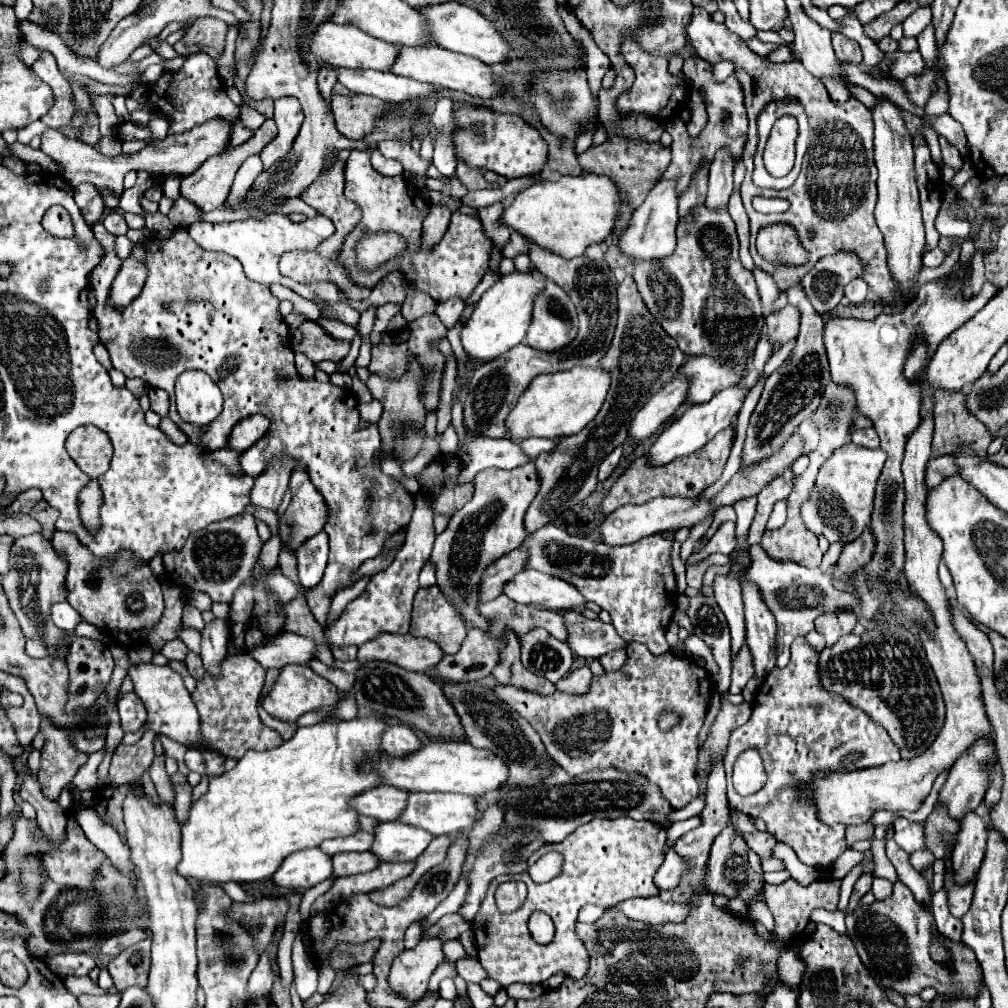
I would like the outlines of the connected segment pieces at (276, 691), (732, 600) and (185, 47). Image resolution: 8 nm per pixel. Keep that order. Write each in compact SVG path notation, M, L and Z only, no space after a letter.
M288 664L282 668L272 692L264 698L262 706L264 710L282 720L282 722L296 722L302 714L322 708L322 706L334 706L338 702L338 690L336 686L332 686L328 680L324 680L322 676L314 674L308 666L298 666L298 664Z
M716 576L714 580L714 598L718 606L722 608L730 634L732 634L732 660L740 652L744 640L746 640L746 630L744 630L744 602L742 602L742 590L740 582L736 578L728 576Z
M198 18L186 32L186 36L174 44L174 50L180 56L206 52L218 63L226 46L228 24L218 18Z

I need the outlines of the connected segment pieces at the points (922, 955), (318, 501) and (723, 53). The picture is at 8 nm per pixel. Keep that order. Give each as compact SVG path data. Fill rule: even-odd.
M900 880L894 884L892 898L886 898L886 902L874 902L870 906L860 904L850 914L846 914L846 934L854 942L864 966L874 974L880 974L880 978L874 980L884 988L896 990L900 994L918 994L922 988L930 986L944 996L968 994L976 998L982 970L974 952L966 944L956 946L940 934L942 942L946 942L952 952L954 970L936 964L930 958L934 936L932 916L916 902L910 888L904 886Z
M296 470L290 476L292 502L286 512L280 516L280 540L282 546L288 546L294 554L296 550L312 536L320 534L328 518L328 508L316 486L312 486L304 470Z
M694 8L692 12L692 22L688 26L688 38L690 44L696 50L696 56L716 64L720 60L732 60L736 64L736 78L740 80L744 94L746 94L746 110L748 110L748 120L750 128L758 130L756 118L760 110L768 102L778 102L786 98L798 100L810 122L810 132L812 132L812 142L808 146L808 154L804 156L802 172L798 180L794 182L792 188L788 190L760 190L752 184L752 162L754 150L744 150L744 164L746 164L746 178L742 182L742 202L744 208L750 216L750 254L754 258L756 268L768 272L776 286L784 292L792 286L796 286L802 276L822 258L830 256L836 252L854 252L860 256L860 262L864 266L864 272L860 278L874 290L876 302L882 306L892 306L902 300L902 290L900 284L892 278L888 264L886 264L886 246L884 238L876 226L874 220L874 204L876 204L876 166L874 166L874 125L872 112L860 100L850 98L844 104L834 104L820 82L820 78L814 78L804 70L800 62L784 62L784 64L772 64L766 58L760 58L754 54L748 44L732 34L724 24L712 22L712 16L704 8ZM754 196L764 196L764 198L786 198L792 202L790 210L786 216L762 216L752 208L752 198ZM770 224L790 224L802 248L808 252L808 262L798 268L798 270L780 270L772 264L768 264L760 254L756 252L756 234ZM814 230L816 238L808 238L808 232Z

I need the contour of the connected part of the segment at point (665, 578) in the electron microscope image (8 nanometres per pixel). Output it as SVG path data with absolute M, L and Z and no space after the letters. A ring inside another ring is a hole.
M554 524L528 534L528 568L572 582L586 600L598 604L612 618L612 626L626 642L642 642L652 654L670 650L666 628L676 612L676 578L670 564L674 538L648 536L626 546L608 546L582 536L572 536Z

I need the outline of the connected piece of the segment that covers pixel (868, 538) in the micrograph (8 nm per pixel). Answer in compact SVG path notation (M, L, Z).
M866 528L866 532L856 540L850 542L848 546L844 546L838 564L836 564L836 586L840 586L840 590L848 590L848 578L852 578L852 570L856 570L856 566L864 566L874 550L874 538L870 528Z

